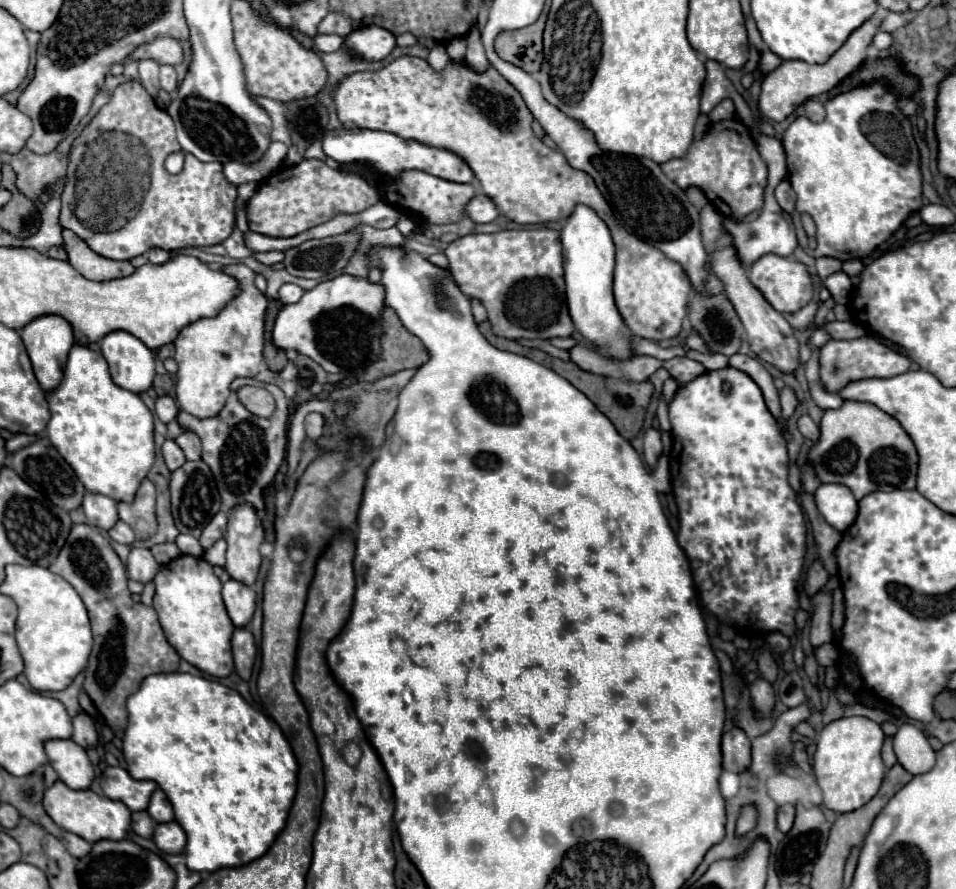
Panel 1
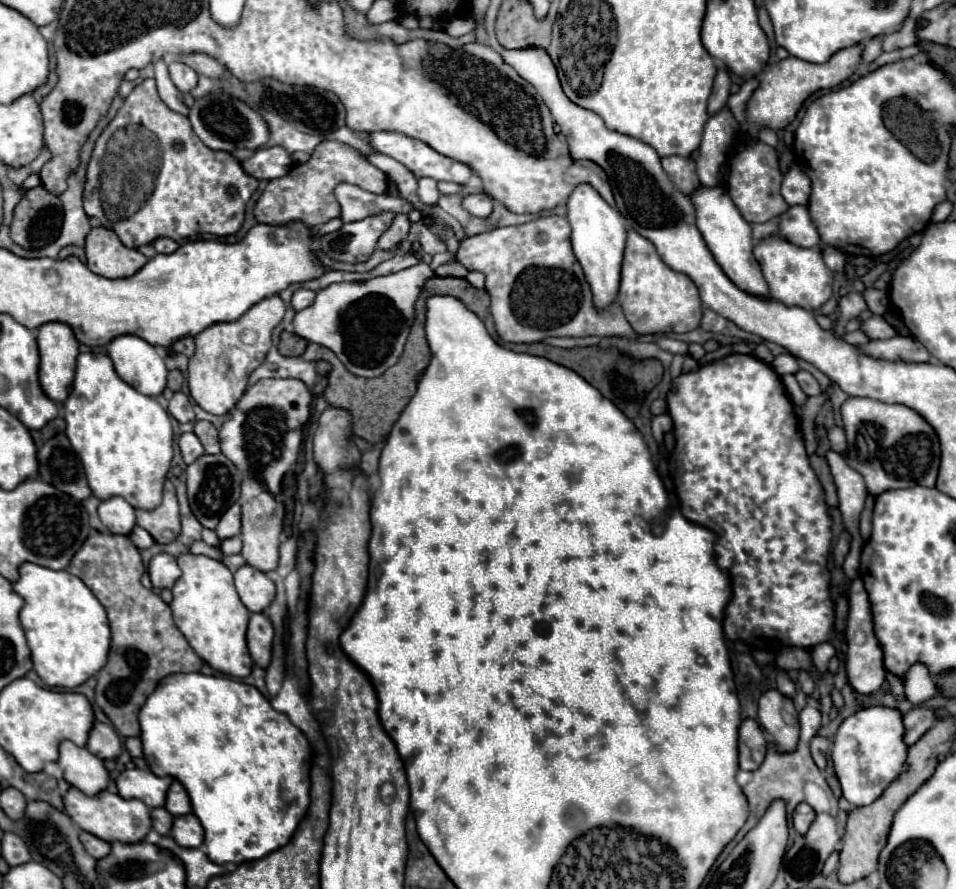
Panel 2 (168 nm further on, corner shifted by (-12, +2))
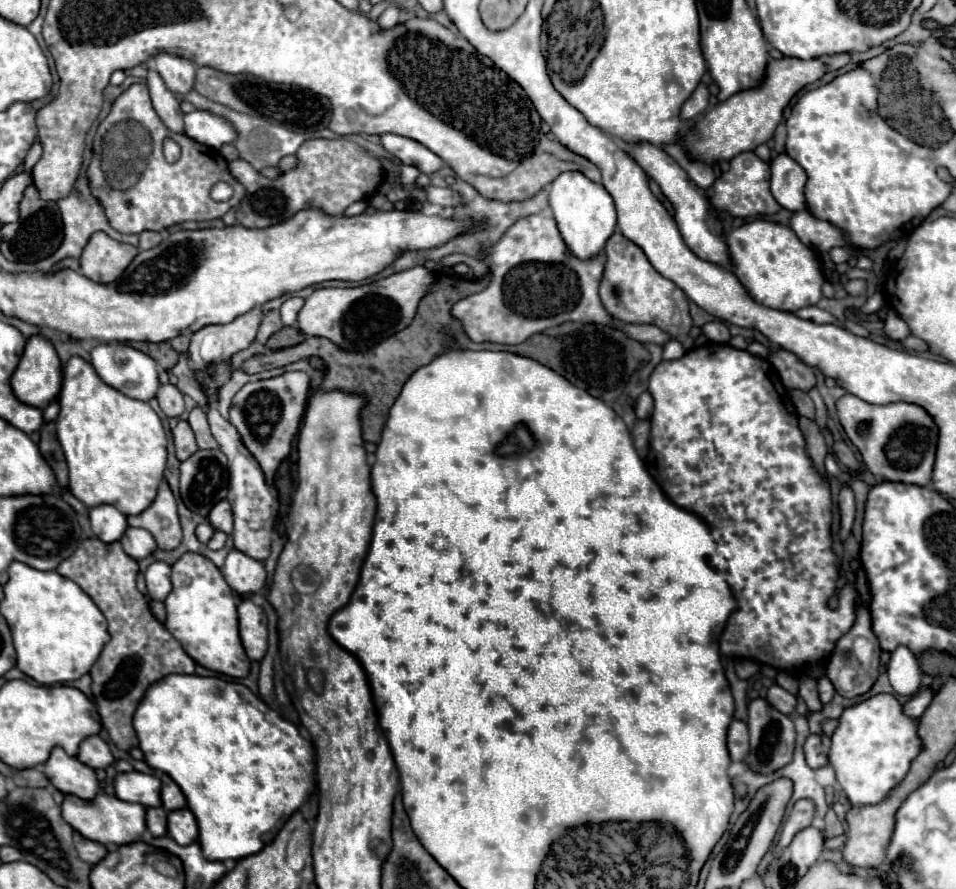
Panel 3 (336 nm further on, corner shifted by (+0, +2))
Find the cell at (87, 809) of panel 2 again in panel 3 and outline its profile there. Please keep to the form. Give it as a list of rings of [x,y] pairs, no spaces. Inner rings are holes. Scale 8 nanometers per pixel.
[[[98,793],[94,801],[84,801],[74,795],[66,795],[62,803],[62,817],[86,839],[94,839],[102,845],[128,845],[140,839],[146,831],[146,807],[138,803],[120,801],[116,795]]]

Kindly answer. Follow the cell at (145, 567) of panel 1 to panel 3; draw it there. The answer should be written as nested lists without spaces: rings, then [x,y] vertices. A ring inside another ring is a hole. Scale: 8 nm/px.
[[[154,561],[148,571],[146,571],[146,585],[148,585],[148,595],[154,601],[164,601],[168,593],[172,591],[170,583],[170,565],[162,561]]]

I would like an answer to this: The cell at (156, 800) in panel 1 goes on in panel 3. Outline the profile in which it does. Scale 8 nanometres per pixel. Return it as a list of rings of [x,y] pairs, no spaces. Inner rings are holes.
[[[162,775],[162,803],[166,811],[174,811],[178,807],[186,807],[186,797],[182,793],[182,789],[168,777]]]

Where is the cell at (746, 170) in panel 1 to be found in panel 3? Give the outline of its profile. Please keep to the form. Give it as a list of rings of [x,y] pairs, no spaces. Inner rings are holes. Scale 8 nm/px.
[[[752,151],[740,153],[730,161],[730,169],[716,179],[712,187],[712,205],[720,211],[726,211],[732,217],[756,217],[756,215],[772,215],[780,211],[780,205],[770,193],[770,165],[758,159]]]

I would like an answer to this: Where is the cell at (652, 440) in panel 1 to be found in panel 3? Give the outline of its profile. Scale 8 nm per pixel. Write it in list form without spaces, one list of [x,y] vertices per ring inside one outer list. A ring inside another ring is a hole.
[[[644,391],[638,401],[636,401],[636,417],[638,419],[648,419],[652,415],[652,395],[648,391]]]

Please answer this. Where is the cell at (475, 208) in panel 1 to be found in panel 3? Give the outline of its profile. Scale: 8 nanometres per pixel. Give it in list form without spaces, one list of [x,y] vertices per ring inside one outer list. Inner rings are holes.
[[[426,185],[422,187],[422,191],[426,193],[428,203],[434,205],[442,205],[442,207],[454,207],[460,203],[460,195],[456,191],[452,191],[450,187],[434,187],[434,185]]]

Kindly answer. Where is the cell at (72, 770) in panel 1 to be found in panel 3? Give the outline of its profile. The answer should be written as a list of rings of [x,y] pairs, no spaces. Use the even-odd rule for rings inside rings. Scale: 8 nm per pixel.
[[[54,747],[46,761],[44,775],[64,795],[78,795],[80,799],[94,799],[98,793],[98,779],[94,769],[80,763],[76,757],[66,755],[60,747]]]

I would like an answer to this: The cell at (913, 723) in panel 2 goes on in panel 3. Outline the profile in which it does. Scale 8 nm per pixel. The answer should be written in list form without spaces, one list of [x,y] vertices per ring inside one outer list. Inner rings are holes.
[[[930,687],[920,689],[920,691],[918,691],[918,693],[914,693],[914,695],[912,695],[912,699],[904,705],[904,713],[906,713],[906,715],[910,715],[910,717],[914,717],[914,719],[922,717],[922,713],[924,713],[924,711],[926,711],[926,707],[930,705],[932,697],[934,697],[934,691],[932,691]]]

